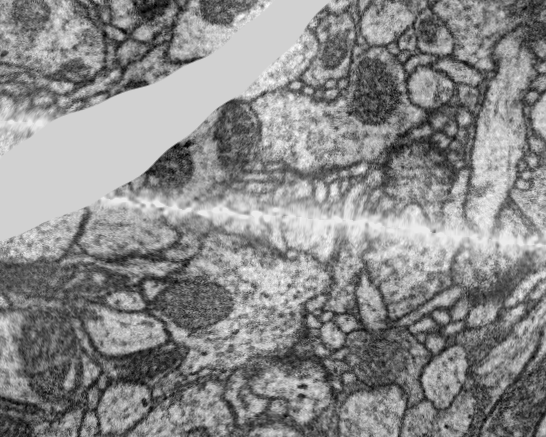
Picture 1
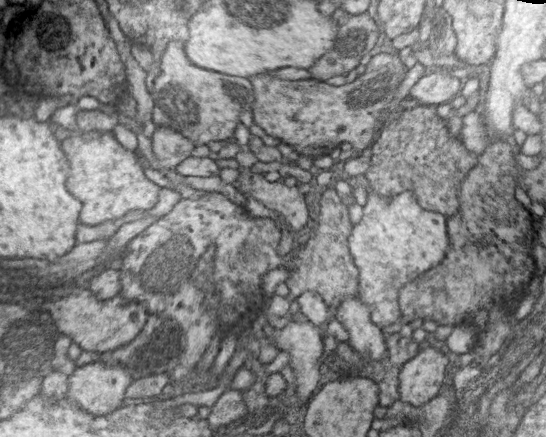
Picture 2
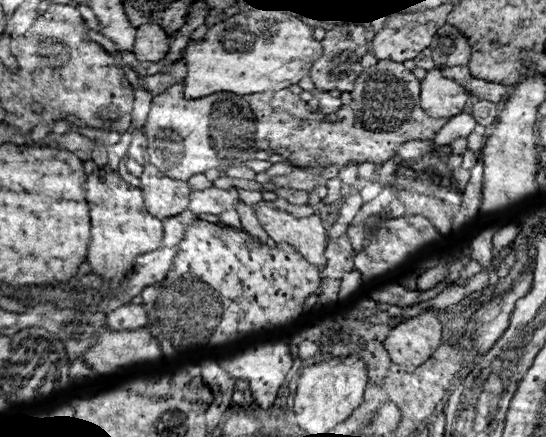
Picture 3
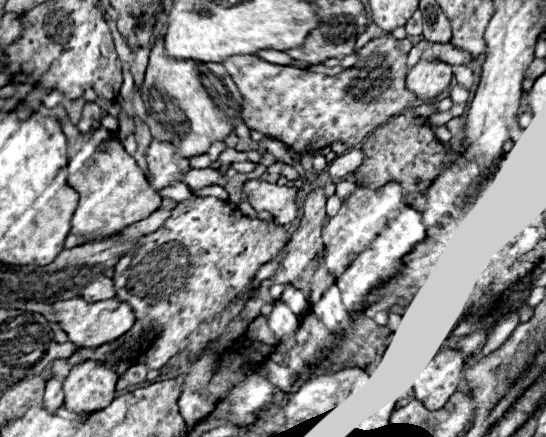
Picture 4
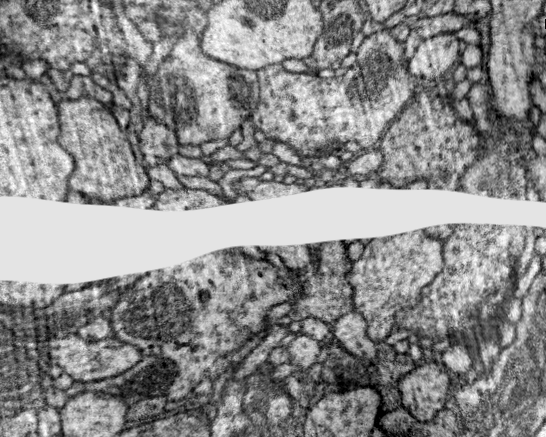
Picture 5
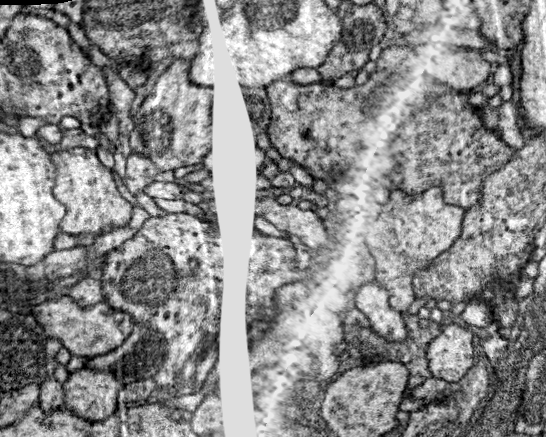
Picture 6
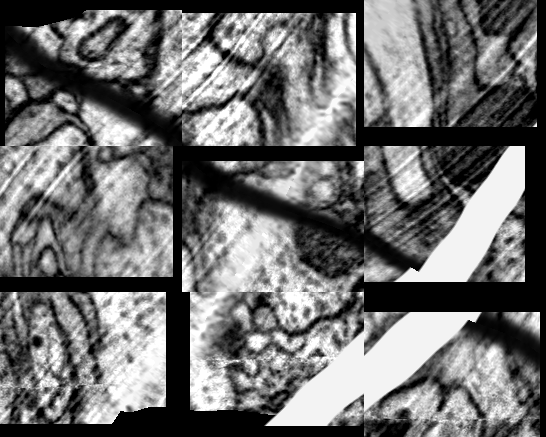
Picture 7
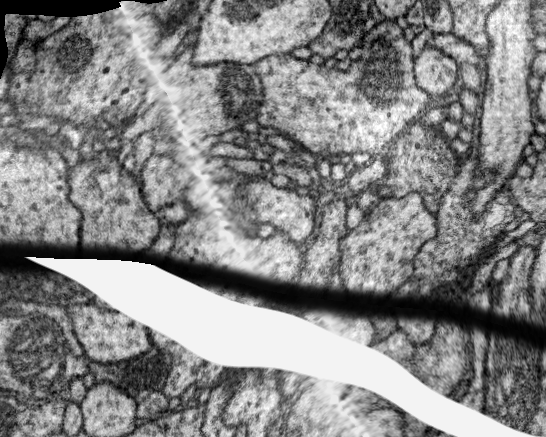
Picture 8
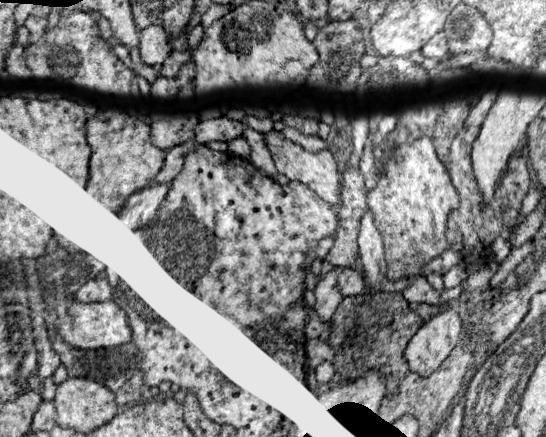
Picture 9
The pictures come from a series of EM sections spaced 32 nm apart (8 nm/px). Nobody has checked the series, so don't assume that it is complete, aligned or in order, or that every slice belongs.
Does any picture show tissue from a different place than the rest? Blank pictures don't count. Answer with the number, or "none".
7

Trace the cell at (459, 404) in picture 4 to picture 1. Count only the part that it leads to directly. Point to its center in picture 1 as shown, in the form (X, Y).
(445, 430)

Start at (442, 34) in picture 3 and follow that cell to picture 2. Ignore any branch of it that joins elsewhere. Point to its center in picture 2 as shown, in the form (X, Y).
(443, 42)

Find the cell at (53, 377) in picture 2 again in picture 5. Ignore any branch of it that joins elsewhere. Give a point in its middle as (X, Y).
(50, 426)

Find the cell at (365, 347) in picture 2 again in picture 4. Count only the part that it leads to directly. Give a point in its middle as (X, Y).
(326, 304)

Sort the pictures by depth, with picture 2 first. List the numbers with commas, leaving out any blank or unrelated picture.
2, 6, 5, 4, 8, 1, 9, 3

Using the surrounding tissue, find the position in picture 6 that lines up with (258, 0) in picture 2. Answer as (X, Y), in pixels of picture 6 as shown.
(274, 2)

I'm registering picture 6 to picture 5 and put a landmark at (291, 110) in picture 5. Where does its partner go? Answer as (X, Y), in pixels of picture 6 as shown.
(304, 126)

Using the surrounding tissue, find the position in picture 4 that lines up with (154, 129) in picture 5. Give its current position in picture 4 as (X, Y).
(161, 147)

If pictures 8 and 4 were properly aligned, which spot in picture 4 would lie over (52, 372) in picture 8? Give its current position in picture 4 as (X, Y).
(34, 357)

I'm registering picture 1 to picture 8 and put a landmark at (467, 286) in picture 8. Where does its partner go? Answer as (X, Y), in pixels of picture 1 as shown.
(504, 301)

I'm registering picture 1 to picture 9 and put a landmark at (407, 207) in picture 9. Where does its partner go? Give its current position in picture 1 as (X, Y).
(411, 253)

